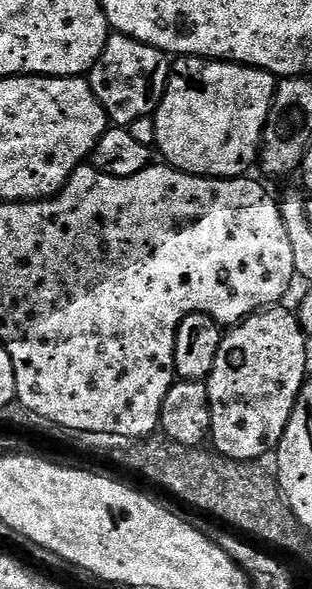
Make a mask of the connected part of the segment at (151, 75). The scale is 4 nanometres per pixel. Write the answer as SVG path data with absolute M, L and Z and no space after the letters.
M112 33L99 59L89 72L89 81L97 100L105 108L112 123L125 128L137 116L154 115L167 87L169 58L164 51L130 38L128 34Z

